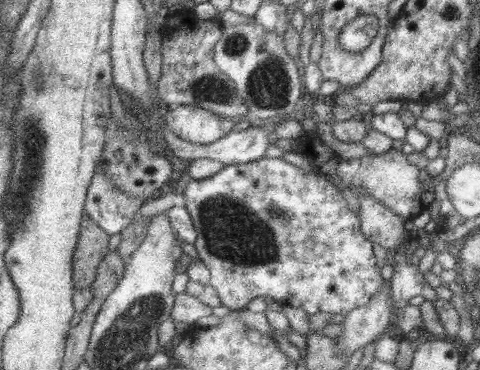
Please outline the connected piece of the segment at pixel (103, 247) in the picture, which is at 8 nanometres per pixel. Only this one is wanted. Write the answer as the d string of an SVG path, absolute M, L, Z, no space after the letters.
M87 216L81 232L80 244L75 252L75 279L77 288L91 288L97 282L100 275L101 264L104 259L111 253L110 233L101 227L92 217Z

